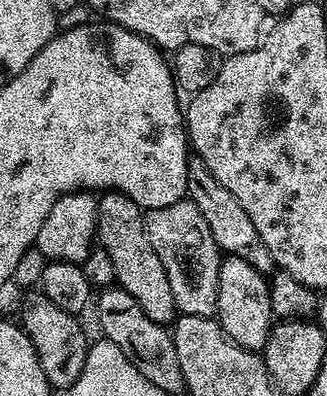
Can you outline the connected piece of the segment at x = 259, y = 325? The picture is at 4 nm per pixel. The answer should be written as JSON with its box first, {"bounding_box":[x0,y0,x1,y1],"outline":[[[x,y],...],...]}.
{"bounding_box":[215,256,275,351],"outline":[[[225,256],[219,268],[219,292],[217,293],[217,312],[215,315],[221,323],[223,332],[235,344],[244,350],[264,351],[269,331],[275,325],[271,312],[271,296],[266,275],[260,274],[247,260]]]}

